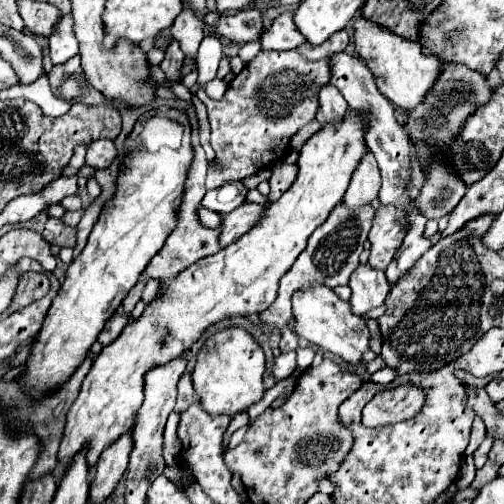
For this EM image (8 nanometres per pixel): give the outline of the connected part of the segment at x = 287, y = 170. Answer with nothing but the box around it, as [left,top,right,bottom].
[269,163,297,201]

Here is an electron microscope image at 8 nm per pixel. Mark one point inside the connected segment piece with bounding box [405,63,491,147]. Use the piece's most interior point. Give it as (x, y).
(459, 91)

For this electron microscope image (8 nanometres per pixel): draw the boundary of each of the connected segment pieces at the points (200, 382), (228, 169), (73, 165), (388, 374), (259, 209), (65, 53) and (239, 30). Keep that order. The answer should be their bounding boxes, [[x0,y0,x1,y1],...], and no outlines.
[[191,327,265,417],[199,51,329,189],[61,147,85,177],[371,367,397,385],[219,203,267,247],[49,13,79,65],[211,9,263,43]]

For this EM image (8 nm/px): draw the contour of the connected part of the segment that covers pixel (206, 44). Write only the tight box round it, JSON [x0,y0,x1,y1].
[197,33,221,85]

